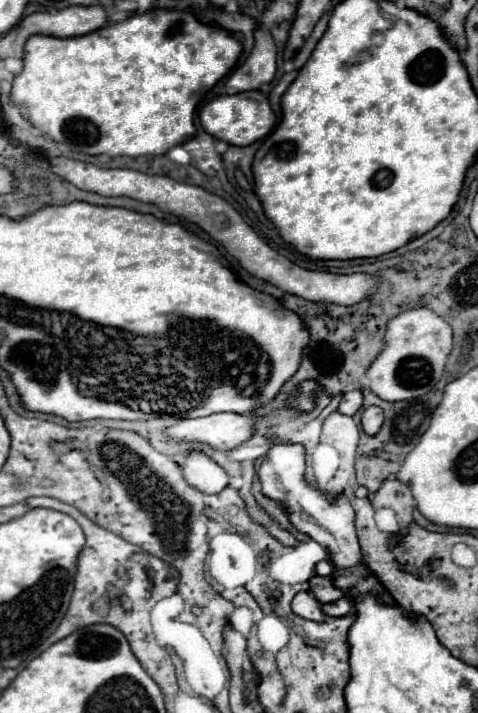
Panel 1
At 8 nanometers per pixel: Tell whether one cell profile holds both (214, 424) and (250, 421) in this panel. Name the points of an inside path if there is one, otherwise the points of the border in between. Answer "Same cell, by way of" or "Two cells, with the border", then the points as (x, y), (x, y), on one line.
Same cell, by way of (232, 426)

